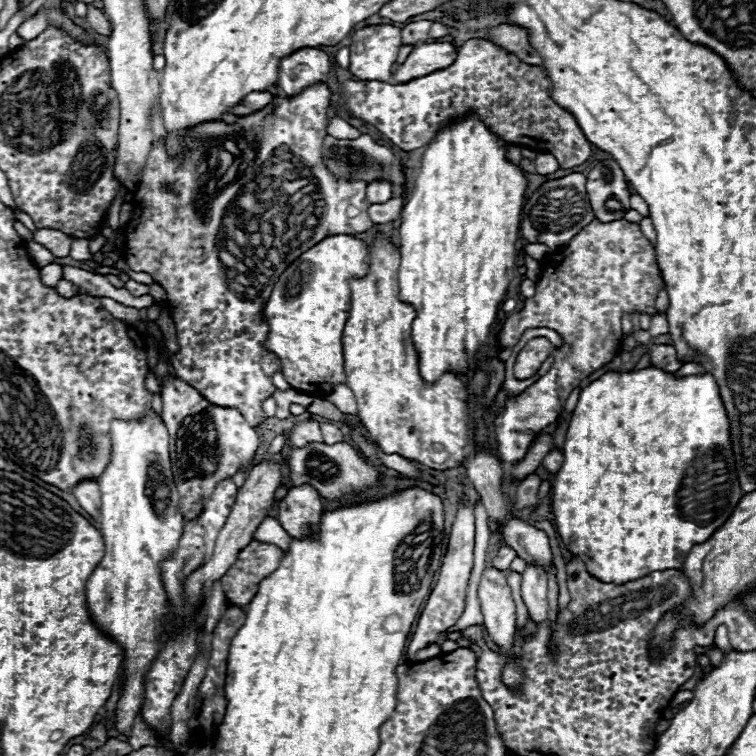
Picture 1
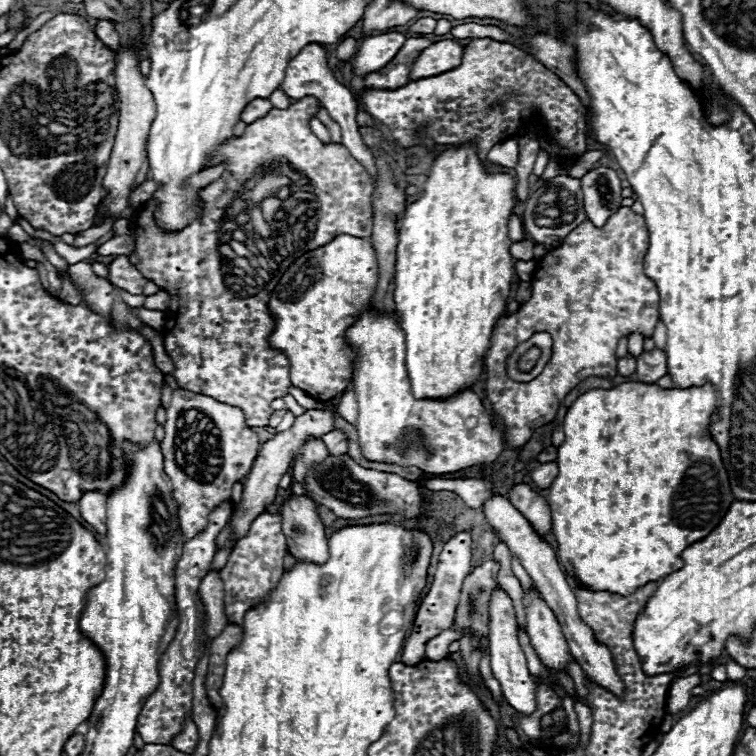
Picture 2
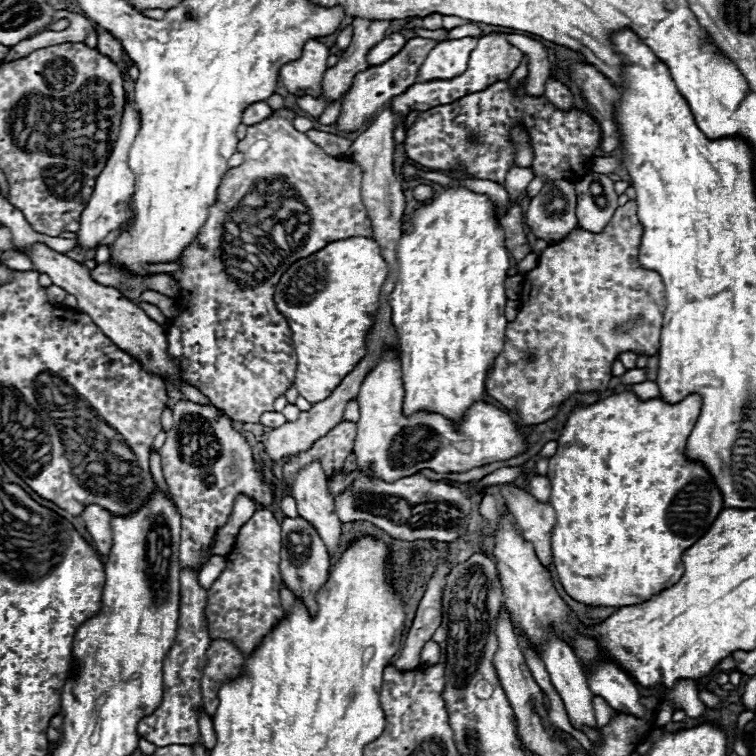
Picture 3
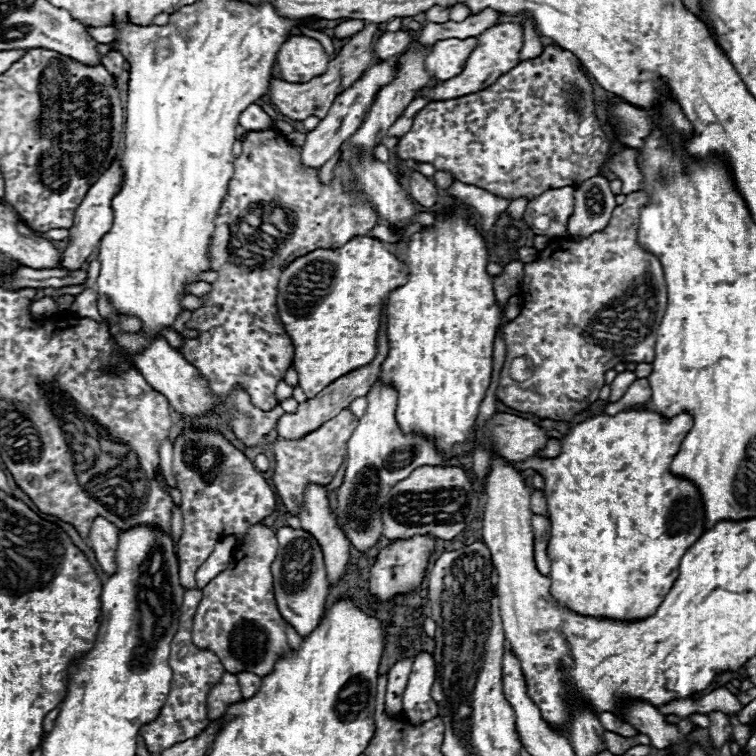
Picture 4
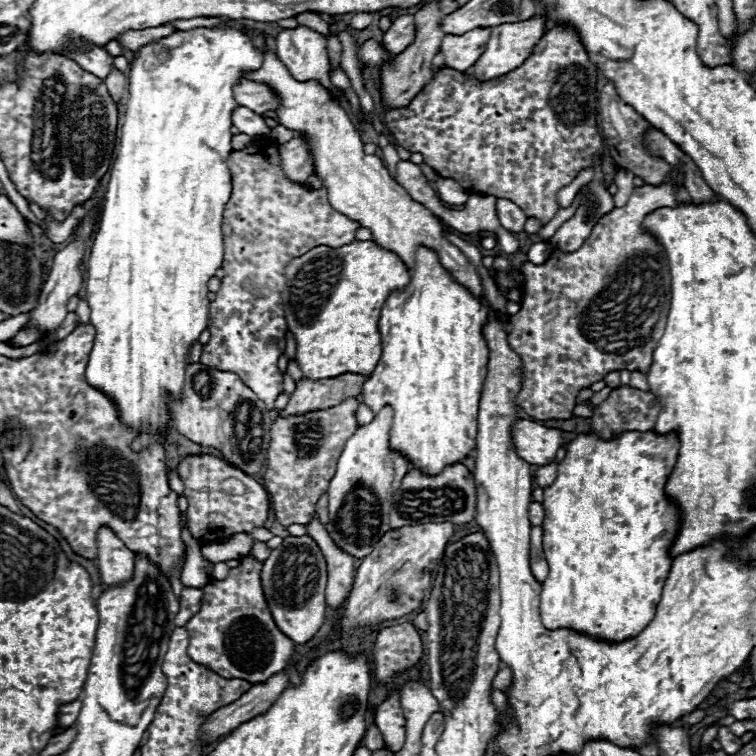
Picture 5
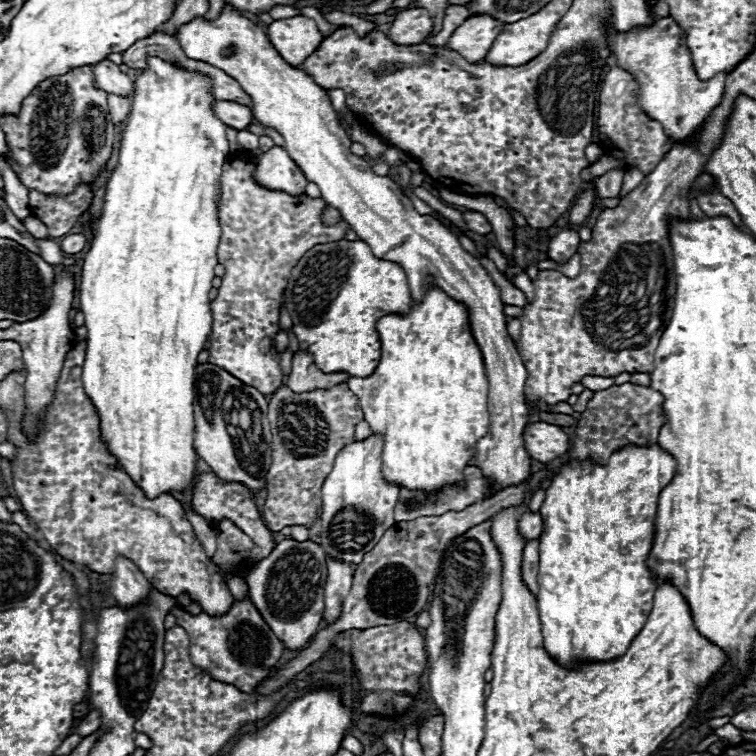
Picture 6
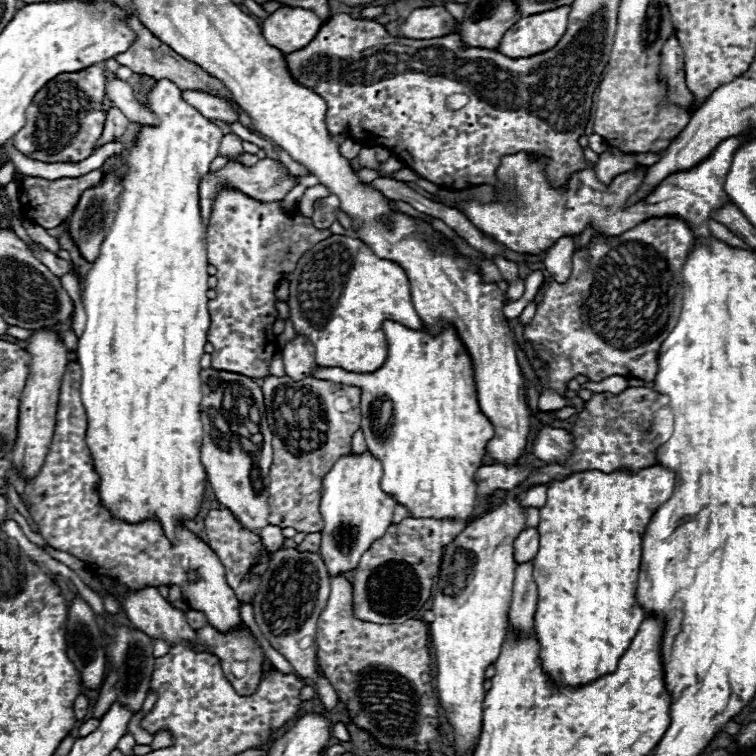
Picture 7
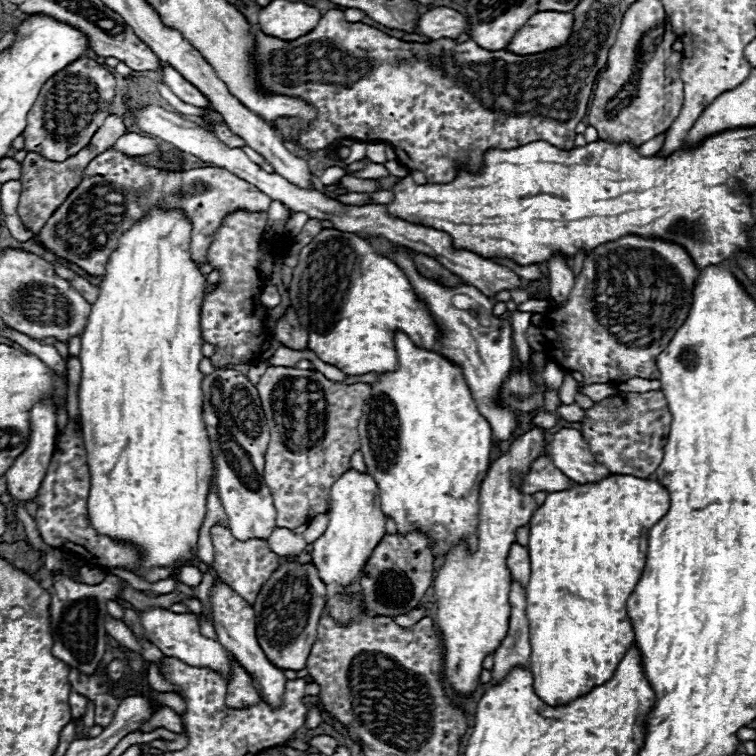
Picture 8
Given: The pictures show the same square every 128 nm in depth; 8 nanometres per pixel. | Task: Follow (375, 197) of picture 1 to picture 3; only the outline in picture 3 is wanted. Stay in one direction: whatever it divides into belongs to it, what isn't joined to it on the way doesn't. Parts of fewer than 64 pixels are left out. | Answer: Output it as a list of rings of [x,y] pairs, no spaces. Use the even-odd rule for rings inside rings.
[[[308,40],[302,48],[302,56],[280,68],[284,88],[294,96],[320,96],[328,56],[330,54],[324,44],[320,44],[318,40]],[[342,97],[338,99],[337,101],[329,103],[324,113],[322,113],[316,119],[316,121],[322,125],[334,124],[334,122],[338,120],[338,116],[340,116],[341,101],[342,101]]]

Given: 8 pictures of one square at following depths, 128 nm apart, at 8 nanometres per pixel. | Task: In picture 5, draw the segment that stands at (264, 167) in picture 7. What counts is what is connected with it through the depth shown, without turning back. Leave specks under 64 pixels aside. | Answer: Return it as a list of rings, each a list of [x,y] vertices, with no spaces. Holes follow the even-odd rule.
[[[294,138],[286,144],[280,144],[280,156],[282,156],[284,174],[292,182],[306,182],[312,176],[314,160],[308,142],[304,138]]]

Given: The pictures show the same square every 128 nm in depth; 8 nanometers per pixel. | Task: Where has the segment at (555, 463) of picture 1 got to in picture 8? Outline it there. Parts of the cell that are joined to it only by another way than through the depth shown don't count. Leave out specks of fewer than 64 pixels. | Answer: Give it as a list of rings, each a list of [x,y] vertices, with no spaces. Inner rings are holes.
[[[514,542],[514,548],[510,548],[510,556],[508,556],[508,568],[512,574],[512,580],[520,580],[524,586],[530,580],[530,554],[528,554],[528,546],[520,546],[518,542]]]

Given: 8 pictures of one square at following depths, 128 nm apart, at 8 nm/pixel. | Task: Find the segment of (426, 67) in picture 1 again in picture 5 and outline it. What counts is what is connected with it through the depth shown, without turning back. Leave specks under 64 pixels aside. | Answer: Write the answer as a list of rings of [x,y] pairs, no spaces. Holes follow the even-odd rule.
[[[476,28],[462,36],[446,34],[440,46],[440,52],[444,54],[444,66],[454,68],[458,72],[468,70],[484,52],[490,32],[492,32],[490,28]]]

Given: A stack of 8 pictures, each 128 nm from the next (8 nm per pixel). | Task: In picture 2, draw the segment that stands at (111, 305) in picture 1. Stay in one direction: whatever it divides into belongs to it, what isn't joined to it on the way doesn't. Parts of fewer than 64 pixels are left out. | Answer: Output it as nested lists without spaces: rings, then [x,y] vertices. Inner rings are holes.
[[[144,307],[135,308],[137,315],[141,321],[149,326],[152,326],[155,330],[160,331],[165,324],[165,313],[157,310],[148,310]]]

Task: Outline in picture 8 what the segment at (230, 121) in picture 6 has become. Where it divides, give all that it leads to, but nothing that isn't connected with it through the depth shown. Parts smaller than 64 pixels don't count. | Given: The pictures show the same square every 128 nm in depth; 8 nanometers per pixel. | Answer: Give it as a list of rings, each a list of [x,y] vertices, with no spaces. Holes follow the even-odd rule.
[[[164,64],[162,80],[164,80],[164,84],[166,84],[182,102],[192,104],[192,106],[198,106],[198,108],[210,108],[208,98],[206,98],[198,88],[194,88],[188,80],[184,80],[170,64]]]

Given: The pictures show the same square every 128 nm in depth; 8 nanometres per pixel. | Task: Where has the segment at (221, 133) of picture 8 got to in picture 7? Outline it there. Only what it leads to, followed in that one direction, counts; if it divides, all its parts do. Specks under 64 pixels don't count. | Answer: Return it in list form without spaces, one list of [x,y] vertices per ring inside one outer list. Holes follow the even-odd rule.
[[[226,134],[226,136],[222,138],[220,152],[222,152],[222,156],[226,156],[226,158],[240,156],[240,154],[244,152],[244,148],[242,148],[242,138],[236,136],[236,134]]]

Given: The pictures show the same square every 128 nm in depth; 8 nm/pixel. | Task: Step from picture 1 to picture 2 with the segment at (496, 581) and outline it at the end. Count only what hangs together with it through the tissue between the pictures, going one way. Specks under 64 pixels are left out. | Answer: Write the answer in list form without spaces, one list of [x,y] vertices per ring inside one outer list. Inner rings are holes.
[[[496,586],[490,594],[488,620],[490,620],[488,622],[488,626],[490,626],[488,636],[490,636],[490,668],[492,668],[492,674],[500,682],[500,688],[502,688],[506,702],[522,714],[532,714],[536,710],[536,698],[534,698],[536,678],[528,672],[526,658],[524,658],[524,652],[520,648],[520,642],[518,642],[518,626],[516,626],[514,604],[512,604],[510,596],[500,586]]]

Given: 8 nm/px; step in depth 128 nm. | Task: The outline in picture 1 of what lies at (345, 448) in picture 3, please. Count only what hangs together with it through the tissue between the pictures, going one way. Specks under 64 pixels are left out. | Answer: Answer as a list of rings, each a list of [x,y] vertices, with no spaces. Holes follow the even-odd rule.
[[[320,422],[320,432],[326,444],[334,444],[334,442],[342,442],[344,434],[340,428],[336,428],[332,422]]]

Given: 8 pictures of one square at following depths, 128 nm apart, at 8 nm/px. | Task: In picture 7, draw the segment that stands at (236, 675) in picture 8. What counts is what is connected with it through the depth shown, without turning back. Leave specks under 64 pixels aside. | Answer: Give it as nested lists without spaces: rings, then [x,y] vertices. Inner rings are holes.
[[[242,622],[242,626],[236,628],[236,630],[232,630],[232,632],[218,632],[214,626],[206,624],[204,628],[196,630],[196,634],[198,634],[198,646],[196,646],[196,648],[208,650],[210,654],[218,656],[218,658],[220,658],[220,666],[222,666],[222,670],[224,670],[224,676],[226,676],[228,682],[234,686],[234,690],[236,690],[240,696],[250,696],[250,694],[258,688],[258,684],[260,684],[262,662],[266,660],[266,654],[264,654],[264,650],[262,650],[260,642],[258,642],[258,640],[254,638],[254,634],[250,632],[250,628]],[[236,660],[246,662],[246,666],[248,666],[248,672],[246,672],[246,676],[242,676],[242,678],[234,678],[234,676],[230,674],[230,664],[236,662]]]

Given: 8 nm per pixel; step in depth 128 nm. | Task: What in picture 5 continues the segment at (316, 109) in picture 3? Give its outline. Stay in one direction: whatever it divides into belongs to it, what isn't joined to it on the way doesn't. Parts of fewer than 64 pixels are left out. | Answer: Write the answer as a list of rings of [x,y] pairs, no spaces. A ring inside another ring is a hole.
[[[242,82],[240,86],[234,88],[234,96],[240,106],[248,106],[258,114],[276,110],[280,106],[280,98],[264,82]]]

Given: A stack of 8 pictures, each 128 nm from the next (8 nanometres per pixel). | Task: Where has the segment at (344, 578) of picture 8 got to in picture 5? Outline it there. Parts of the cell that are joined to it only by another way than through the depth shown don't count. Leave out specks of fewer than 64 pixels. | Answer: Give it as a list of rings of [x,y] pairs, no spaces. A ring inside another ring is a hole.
[[[384,406],[370,424],[358,426],[354,436],[346,440],[338,458],[336,474],[328,486],[330,522],[326,524],[326,530],[344,552],[356,558],[368,556],[374,550],[374,544],[378,544],[378,540],[390,530],[392,494],[400,488],[400,482],[410,468],[410,460],[390,448],[390,428],[390,406]]]

